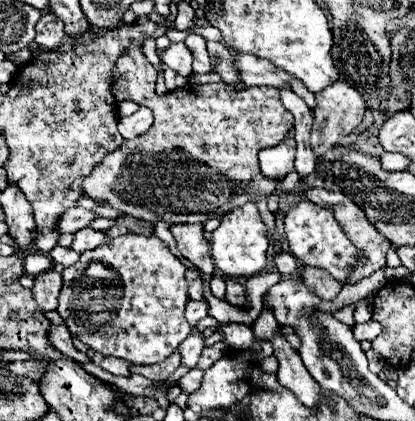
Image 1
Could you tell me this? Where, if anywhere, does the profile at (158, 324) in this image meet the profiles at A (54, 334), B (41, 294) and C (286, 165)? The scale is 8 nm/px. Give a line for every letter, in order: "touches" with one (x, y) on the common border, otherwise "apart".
A: touches (68, 330)
B: touches (59, 291)
C: apart

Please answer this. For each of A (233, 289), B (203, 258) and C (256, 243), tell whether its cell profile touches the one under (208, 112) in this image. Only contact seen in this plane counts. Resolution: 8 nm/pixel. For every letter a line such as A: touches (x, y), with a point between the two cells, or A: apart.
A: apart
B: touches (186, 223)
C: touches (238, 207)

